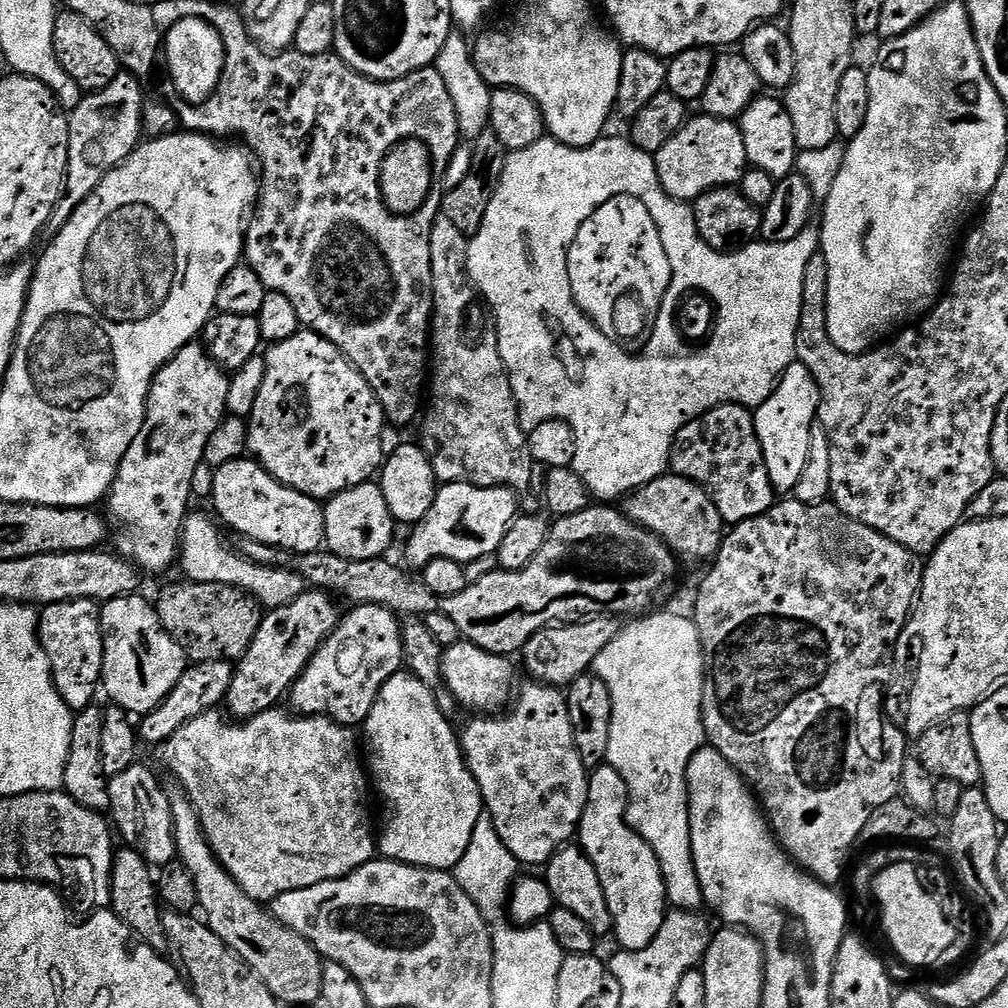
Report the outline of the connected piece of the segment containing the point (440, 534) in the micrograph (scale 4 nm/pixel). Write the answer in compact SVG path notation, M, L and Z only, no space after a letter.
M440 484L430 514L411 529L404 556L422 570L432 560L450 558L461 562L476 560L481 555L496 555L506 530L518 515L517 493L511 488L483 488L473 484Z

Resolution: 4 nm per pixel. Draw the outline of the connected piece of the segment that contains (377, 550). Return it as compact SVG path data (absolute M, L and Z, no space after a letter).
M369 482L339 492L324 504L324 542L327 551L347 560L375 560L392 544L398 525L386 506L386 494L379 483Z

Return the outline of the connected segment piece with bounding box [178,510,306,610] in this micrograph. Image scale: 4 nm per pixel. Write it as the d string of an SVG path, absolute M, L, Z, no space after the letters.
M189 511L184 518L184 527L180 534L178 549L179 567L184 567L184 572L193 584L206 582L207 584L229 584L241 588L255 596L265 609L281 608L294 598L298 598L306 590L304 579L288 568L271 568L250 562L236 551L235 547L224 545L220 532L216 529L217 521L204 512Z

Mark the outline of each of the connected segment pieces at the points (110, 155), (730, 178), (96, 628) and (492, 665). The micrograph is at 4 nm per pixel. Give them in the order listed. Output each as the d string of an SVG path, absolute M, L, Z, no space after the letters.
M121 74L102 90L85 95L77 108L68 116L68 176L64 180L64 194L56 203L47 227L58 230L74 214L81 202L90 196L110 170L138 147L142 140L142 106L146 93L140 89L141 81L131 74Z
M699 114L685 119L684 124L654 153L658 178L666 190L676 200L695 202L704 192L711 188L736 186L740 183L742 173L748 164L746 146L742 142L740 125L736 120L723 120L717 116Z
M63 600L41 607L38 612L38 634L42 650L46 650L46 658L50 662L52 681L62 702L66 702L73 713L93 707L96 688L98 692L102 684L104 643L100 629L100 610L101 605L94 600Z
M461 639L460 643L444 649L440 669L444 675L445 686L450 690L450 694L454 694L461 709L469 708L472 714L500 714L509 707L514 696L512 662L509 657L487 652L477 644Z

